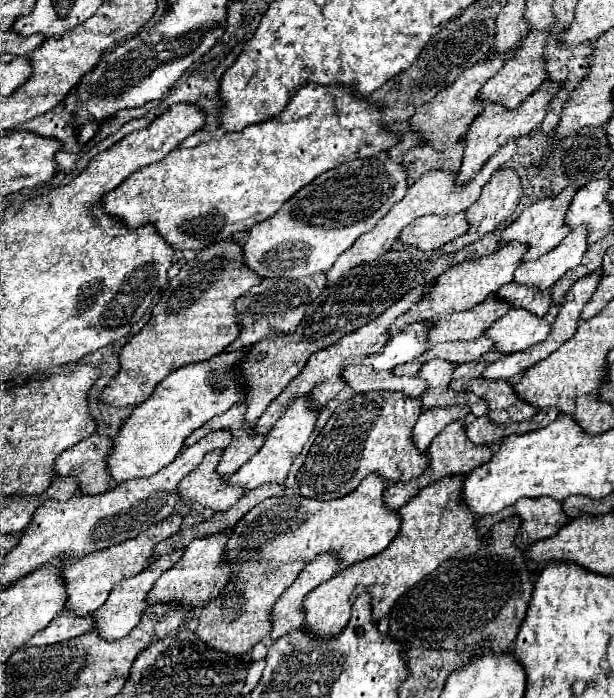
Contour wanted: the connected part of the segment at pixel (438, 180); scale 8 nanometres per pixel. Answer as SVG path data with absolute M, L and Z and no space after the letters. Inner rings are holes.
M514 140L510 144L506 144L500 152L496 152L486 164L484 168L474 176L474 180L470 184L466 184L464 188L458 188L454 184L456 180L456 174L448 174L448 172L428 172L424 174L422 178L416 180L416 184L412 184L406 192L406 196L376 224L374 230L370 230L370 234L362 236L362 240L358 240L358 244L354 244L354 248L350 248L350 252L344 252L342 256L338 256L338 260L334 262L334 266L330 268L330 272L326 272L326 280L328 282L338 282L338 278L342 278L342 274L350 272L350 268L356 268L356 266L362 266L362 264L370 264L374 262L378 256L386 254L392 244L396 242L396 236L398 232L408 226L412 220L416 220L418 216L424 216L424 214L438 214L438 216L454 216L458 212L464 212L478 196L480 196L480 190L482 186L490 180L490 176L494 174L494 170L498 166L502 166L504 162L508 162L516 152L516 144ZM382 246L382 248L380 248Z

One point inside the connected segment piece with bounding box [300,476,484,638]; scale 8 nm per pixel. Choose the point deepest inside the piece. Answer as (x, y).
(434, 527)

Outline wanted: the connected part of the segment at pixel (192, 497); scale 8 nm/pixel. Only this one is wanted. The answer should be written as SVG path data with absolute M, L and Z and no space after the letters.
M222 450L208 452L202 464L178 484L180 502L200 502L204 508L210 508L212 512L222 512L240 500L240 496L244 494L242 488L232 488L224 484L224 478L220 478L214 472L214 468L220 462L220 456Z

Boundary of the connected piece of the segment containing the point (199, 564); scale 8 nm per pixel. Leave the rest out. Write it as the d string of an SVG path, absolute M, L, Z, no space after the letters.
M228 532L192 540L186 546L182 558L154 582L146 598L146 604L182 604L188 610L198 610L210 604L210 600L214 600L214 596L218 596L222 586L226 584L228 574L232 570L230 564L220 562L226 548L226 540L228 540Z

